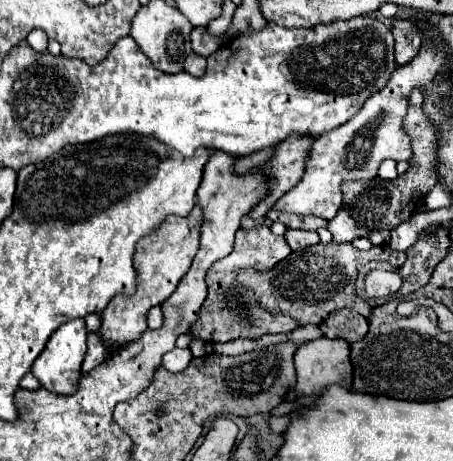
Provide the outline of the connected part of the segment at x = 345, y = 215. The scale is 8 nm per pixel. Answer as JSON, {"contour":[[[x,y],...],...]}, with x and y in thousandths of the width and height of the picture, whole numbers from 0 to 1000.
{"contour":[[[914,191],[909,208],[901,208],[901,252],[892,282],[909,299],[909,343],[905,364],[896,377],[879,382],[874,390],[804,390],[804,395],[764,395],[755,403],[759,416],[759,443],[746,456],[746,464],[724,477],[724,499],[733,503],[742,525],[777,525],[781,516],[812,512],[826,499],[865,499],[883,482],[901,477],[923,443],[923,434],[945,421],[962,403],[962,282],[954,269],[945,269],[945,256],[932,243],[932,213],[927,195]]]}

